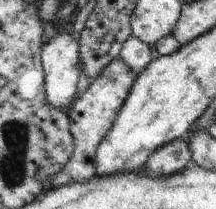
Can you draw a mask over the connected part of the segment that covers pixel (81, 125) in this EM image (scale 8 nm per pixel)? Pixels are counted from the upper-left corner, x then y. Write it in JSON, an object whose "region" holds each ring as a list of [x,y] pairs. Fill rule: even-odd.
{"region":[[[116,59],[108,68],[88,88],[79,93],[75,102],[70,106],[69,116],[71,117],[71,131],[75,136],[75,154],[66,163],[66,166],[52,180],[51,184],[58,188],[66,184],[76,182],[88,182],[96,174],[96,153],[99,151],[100,142],[104,140],[106,134],[110,134],[115,127],[116,120],[119,119],[120,112],[123,111],[124,104],[127,103],[131,95],[132,87],[136,84],[137,75],[132,72],[122,59]]]}

